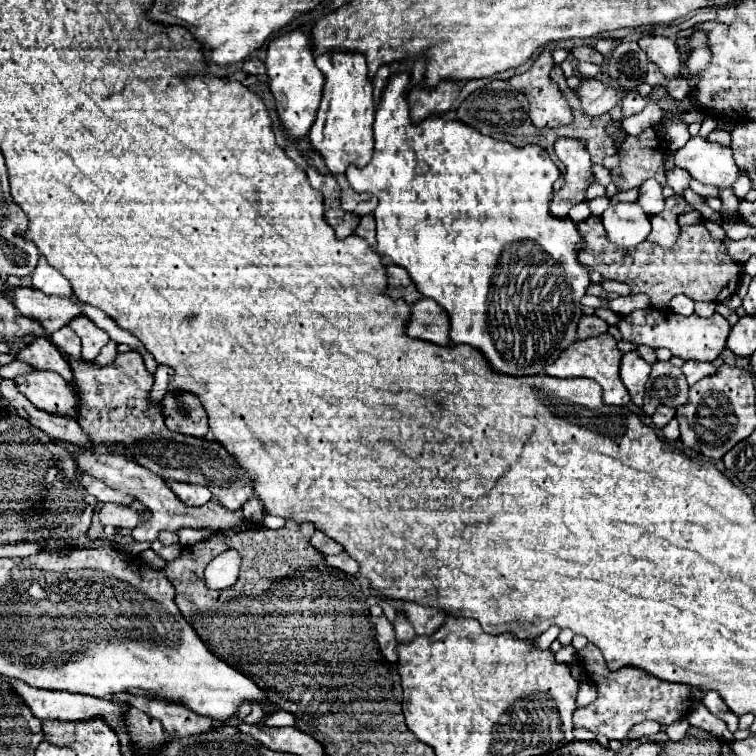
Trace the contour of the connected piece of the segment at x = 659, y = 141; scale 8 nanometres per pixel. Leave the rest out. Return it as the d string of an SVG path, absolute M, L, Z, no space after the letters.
M610 120L606 132L614 140L618 154L620 154L618 166L612 168L612 182L616 184L618 190L630 190L634 186L640 186L648 178L656 178L660 184L666 184L666 176L664 176L666 148L662 146L662 144L666 144L666 140L660 136L660 132L656 128L648 128L648 130L640 132L638 136L630 136L630 134L624 134L618 120Z

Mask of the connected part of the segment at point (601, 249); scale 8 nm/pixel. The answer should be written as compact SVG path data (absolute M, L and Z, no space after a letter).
M706 224L682 226L672 248L662 248L648 240L640 244L640 248L616 248L614 244L600 244L598 248L586 248L580 252L578 260L600 272L606 280L628 284L634 294L648 294L654 308L666 308L678 294L684 294L696 302L724 302L736 294L744 274L742 264L728 254L724 240L714 240Z

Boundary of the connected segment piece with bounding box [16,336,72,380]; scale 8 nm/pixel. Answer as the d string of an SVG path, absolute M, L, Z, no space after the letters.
M34 338L24 350L20 350L16 360L30 364L38 370L52 370L64 376L64 380L72 380L72 370L62 352L48 338Z

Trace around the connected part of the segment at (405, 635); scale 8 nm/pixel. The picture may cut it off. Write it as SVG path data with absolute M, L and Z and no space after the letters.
M398 614L396 620L394 620L394 632L396 632L398 642L408 642L408 640L414 638L414 628L406 620L406 616L402 616L402 614Z

